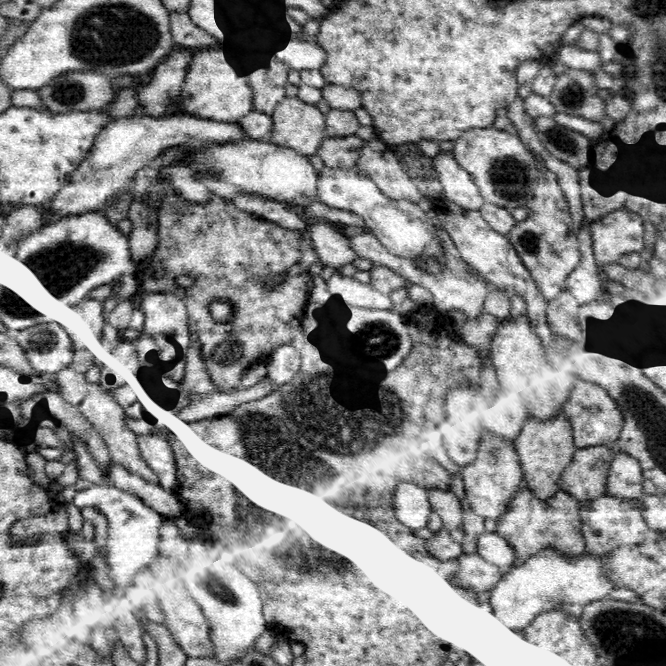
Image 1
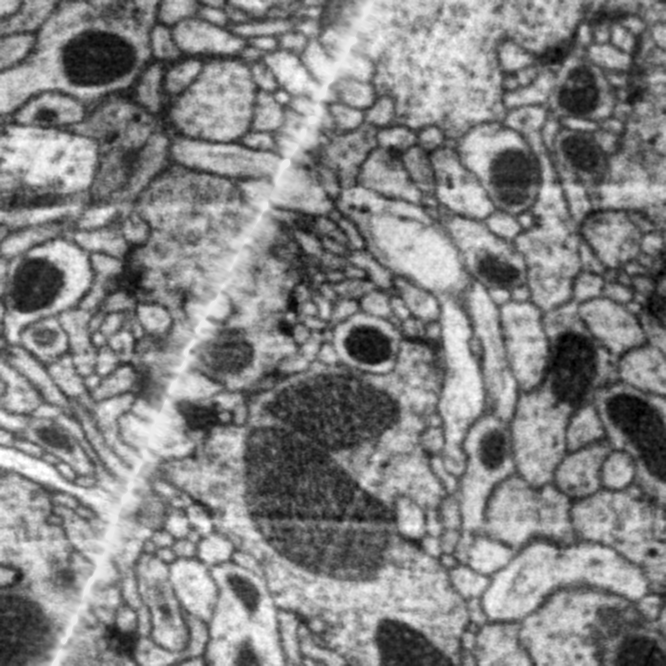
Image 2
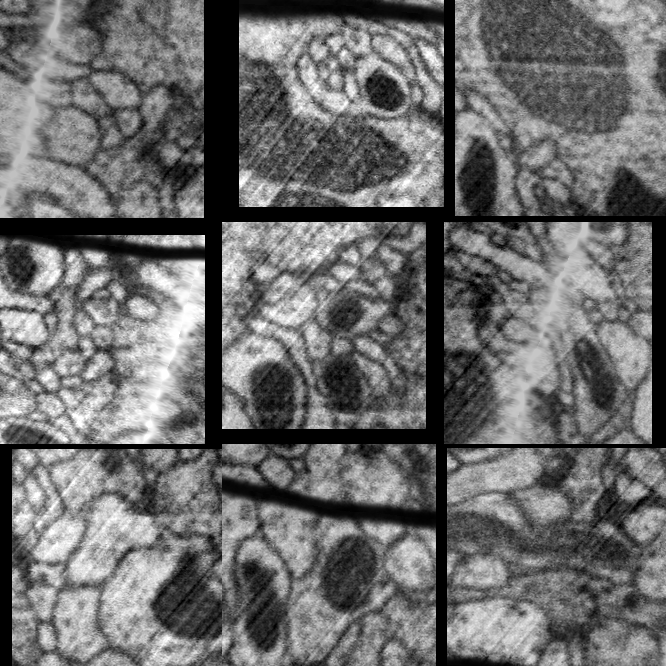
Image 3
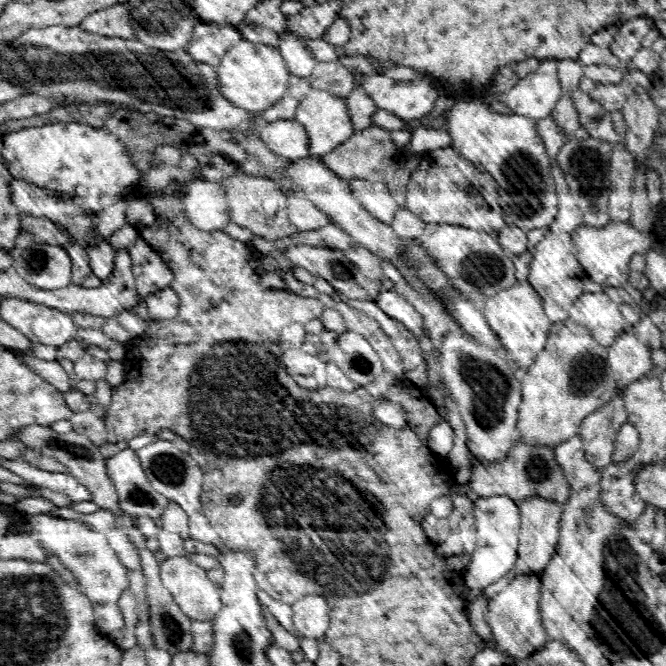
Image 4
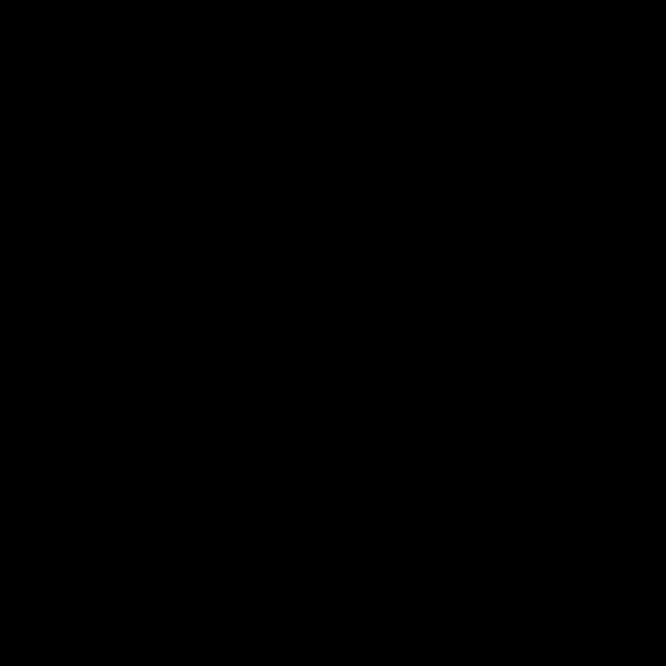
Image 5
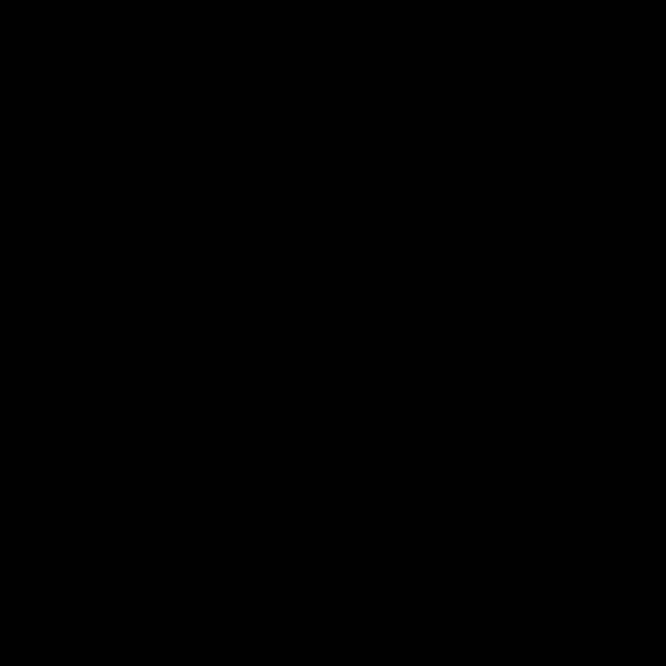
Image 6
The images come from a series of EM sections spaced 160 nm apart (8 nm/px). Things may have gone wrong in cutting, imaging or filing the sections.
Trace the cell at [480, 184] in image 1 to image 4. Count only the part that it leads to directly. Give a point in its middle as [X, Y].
[508, 147]

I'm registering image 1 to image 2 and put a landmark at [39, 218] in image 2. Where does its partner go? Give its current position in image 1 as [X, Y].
[49, 198]

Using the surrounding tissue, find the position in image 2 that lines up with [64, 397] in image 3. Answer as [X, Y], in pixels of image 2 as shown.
[78, 402]

